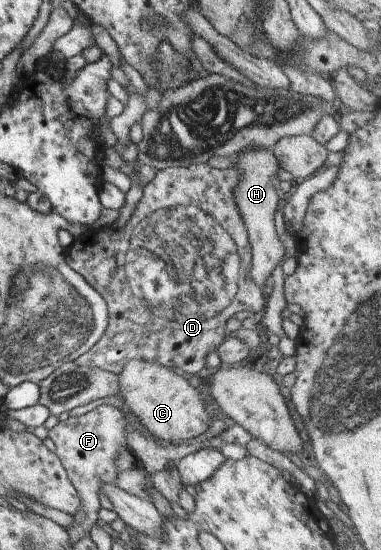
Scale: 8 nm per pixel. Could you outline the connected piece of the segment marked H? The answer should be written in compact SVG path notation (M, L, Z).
M246 148L239 151L234 157L236 161L231 168L238 173L238 179L233 187L232 197L244 224L250 246L251 260L248 273L254 284L266 292L270 272L283 256L283 246L277 239L275 224L273 223L275 206L277 206L281 195L277 188L278 180L274 178L274 173L279 168L271 148Z

